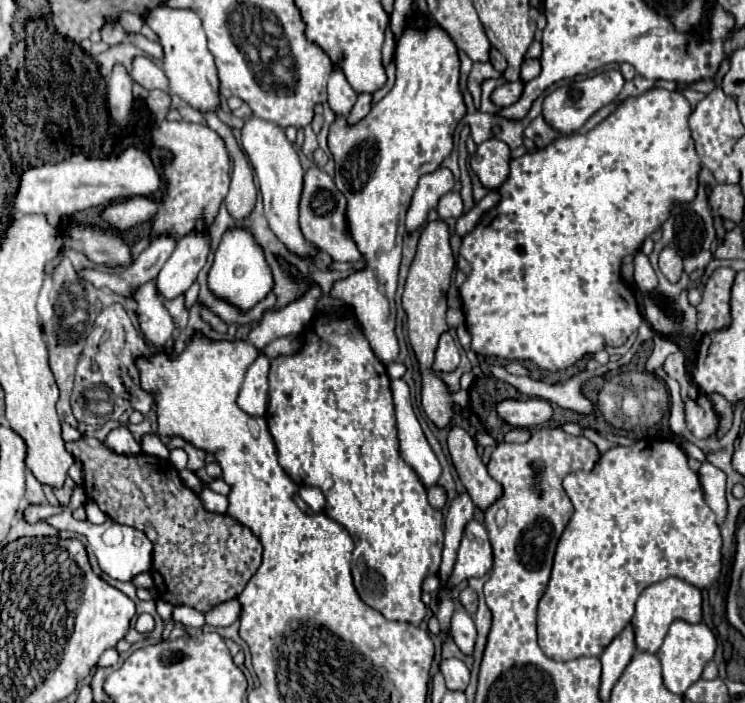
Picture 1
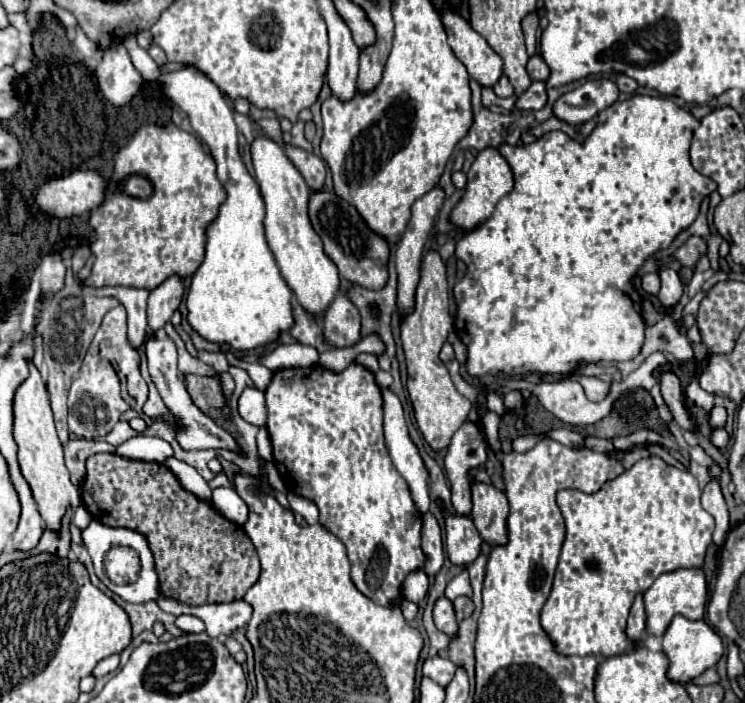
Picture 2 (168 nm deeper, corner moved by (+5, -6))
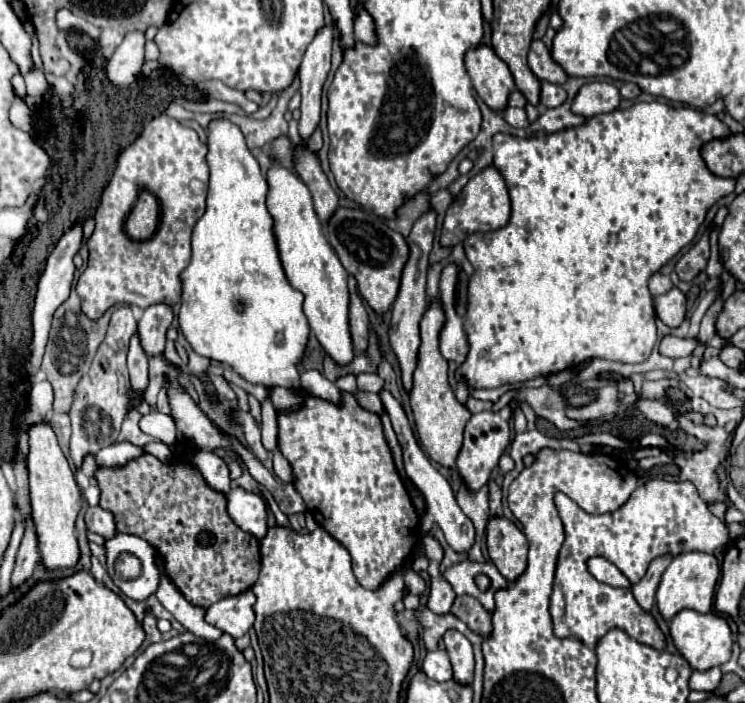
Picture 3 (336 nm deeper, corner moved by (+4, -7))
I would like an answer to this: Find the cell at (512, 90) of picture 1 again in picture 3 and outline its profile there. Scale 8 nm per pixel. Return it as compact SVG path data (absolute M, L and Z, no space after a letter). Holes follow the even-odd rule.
M548 81L542 83L542 99L540 99L542 107L558 107L564 101L566 101L566 91L562 85L548 83Z

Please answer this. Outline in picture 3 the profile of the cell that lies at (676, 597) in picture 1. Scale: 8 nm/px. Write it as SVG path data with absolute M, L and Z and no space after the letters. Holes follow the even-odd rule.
M688 551L674 557L668 569L662 573L662 581L656 591L656 603L662 617L670 621L682 609L694 609L700 613L712 611L718 579L720 579L720 565L718 565L716 555L702 553L702 551Z

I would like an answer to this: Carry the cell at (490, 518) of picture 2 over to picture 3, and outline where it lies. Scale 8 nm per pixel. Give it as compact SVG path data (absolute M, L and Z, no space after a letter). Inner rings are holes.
M492 517L488 521L488 553L508 583L514 583L528 565L528 541L524 533L508 519Z

